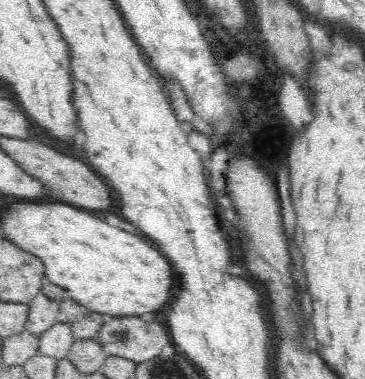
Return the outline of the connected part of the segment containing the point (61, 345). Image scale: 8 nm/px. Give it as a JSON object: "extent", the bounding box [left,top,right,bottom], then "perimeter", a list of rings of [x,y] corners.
{"extent":[38,321,76,360],"perimeter":[[[58,321],[53,327],[47,329],[38,336],[38,353],[44,356],[54,357],[58,360],[66,357],[69,349],[76,340],[71,331],[71,325]]]}

